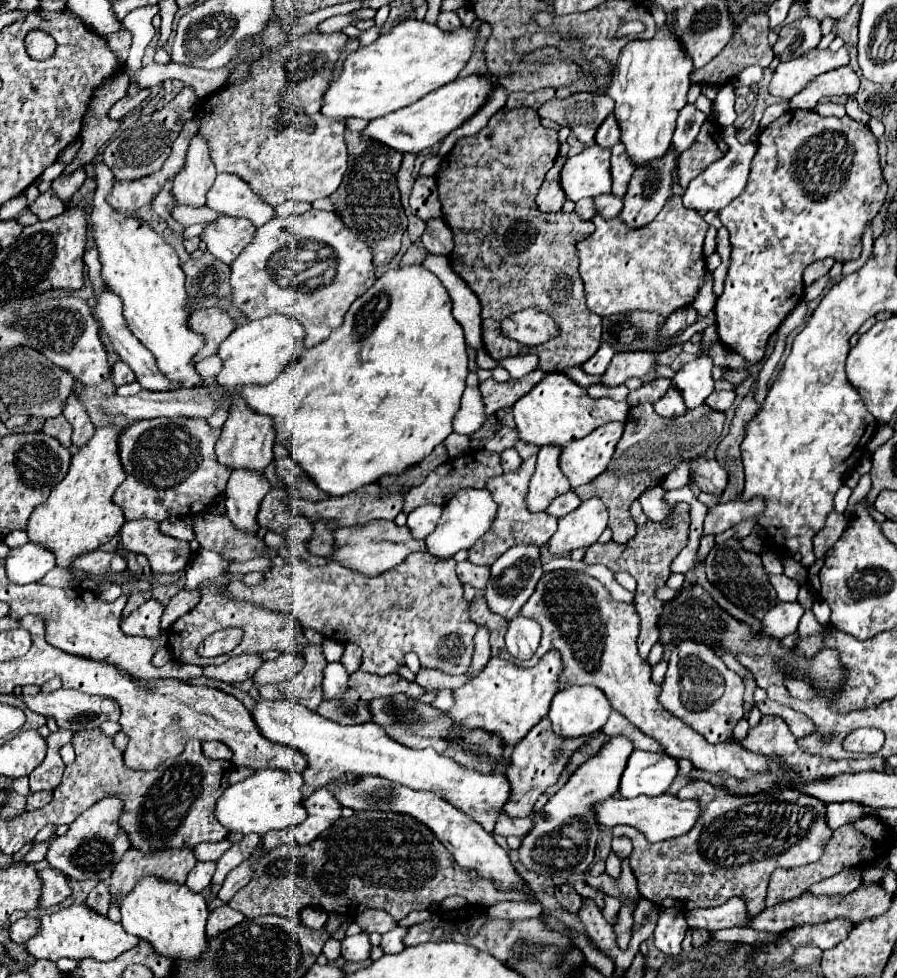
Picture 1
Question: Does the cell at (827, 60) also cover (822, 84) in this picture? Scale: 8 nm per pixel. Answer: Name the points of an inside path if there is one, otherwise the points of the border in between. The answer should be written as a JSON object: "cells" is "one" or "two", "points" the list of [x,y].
{"cells":"two","points":[[789,102],[817,75],[822,75],[827,73],[827,71],[834,71],[839,69],[839,67],[849,64]]}

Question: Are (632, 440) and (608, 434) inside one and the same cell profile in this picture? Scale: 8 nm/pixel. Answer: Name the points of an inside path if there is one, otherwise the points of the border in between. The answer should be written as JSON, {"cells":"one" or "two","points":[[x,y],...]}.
{"cells":"two","points":[[572,488],[586,485],[594,481],[595,477],[602,476],[606,472],[615,447],[623,436],[624,422]]}

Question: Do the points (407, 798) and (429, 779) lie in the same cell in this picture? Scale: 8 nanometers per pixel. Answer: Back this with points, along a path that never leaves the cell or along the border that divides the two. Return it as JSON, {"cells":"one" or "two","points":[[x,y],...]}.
{"cells":"two","points":[[375,776],[400,783],[415,791],[428,791],[430,794],[440,795],[440,798],[445,799],[445,801],[448,801],[453,807],[457,808]]}

